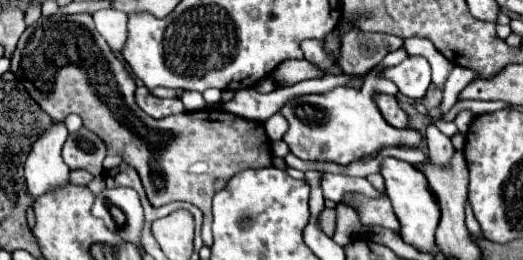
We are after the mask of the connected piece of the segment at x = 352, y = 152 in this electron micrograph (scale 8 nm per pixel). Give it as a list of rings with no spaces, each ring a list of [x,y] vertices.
[[[400,48],[392,54],[388,54],[376,68],[372,68],[366,74],[366,82],[362,90],[354,90],[348,86],[332,88],[328,92],[320,94],[306,94],[298,96],[296,100],[288,100],[284,108],[280,108],[280,114],[288,120],[288,132],[284,134],[284,142],[288,144],[290,152],[298,156],[300,160],[308,162],[336,162],[336,164],[350,164],[360,160],[362,156],[372,154],[378,148],[386,146],[418,146],[420,134],[412,128],[392,128],[380,114],[380,110],[374,104],[376,94],[392,94],[396,96],[399,90],[397,86],[384,76],[386,68],[392,68],[400,64],[408,54]]]

